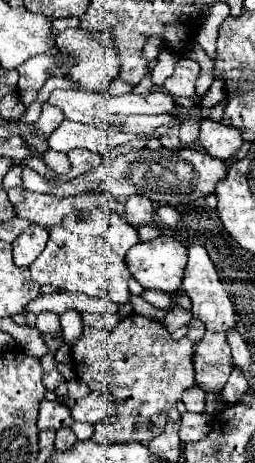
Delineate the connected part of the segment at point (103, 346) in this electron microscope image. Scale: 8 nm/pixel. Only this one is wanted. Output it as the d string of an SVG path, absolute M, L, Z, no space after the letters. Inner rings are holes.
M131 313L111 331L91 329L85 325L83 337L71 347L71 363L79 381L91 391L109 397L115 405L115 415L95 425L93 439L97 443L127 443L137 441L147 445L165 429L165 415L173 409L185 389L195 385L193 353L197 341L205 335L205 325L191 319L189 333L173 341L169 331L153 319Z

